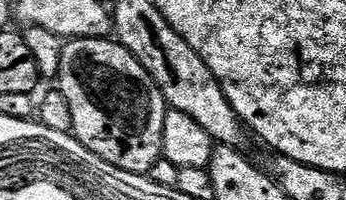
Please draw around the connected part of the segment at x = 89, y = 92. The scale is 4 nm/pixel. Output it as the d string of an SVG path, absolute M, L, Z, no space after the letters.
M112 38L71 39L61 48L55 83L63 97L67 97L67 105L71 105L72 135L87 149L91 149L91 153L103 157L103 161L117 167L119 171L148 176L152 167L163 158L163 121L167 104L163 93L147 69L139 65L136 57Z

